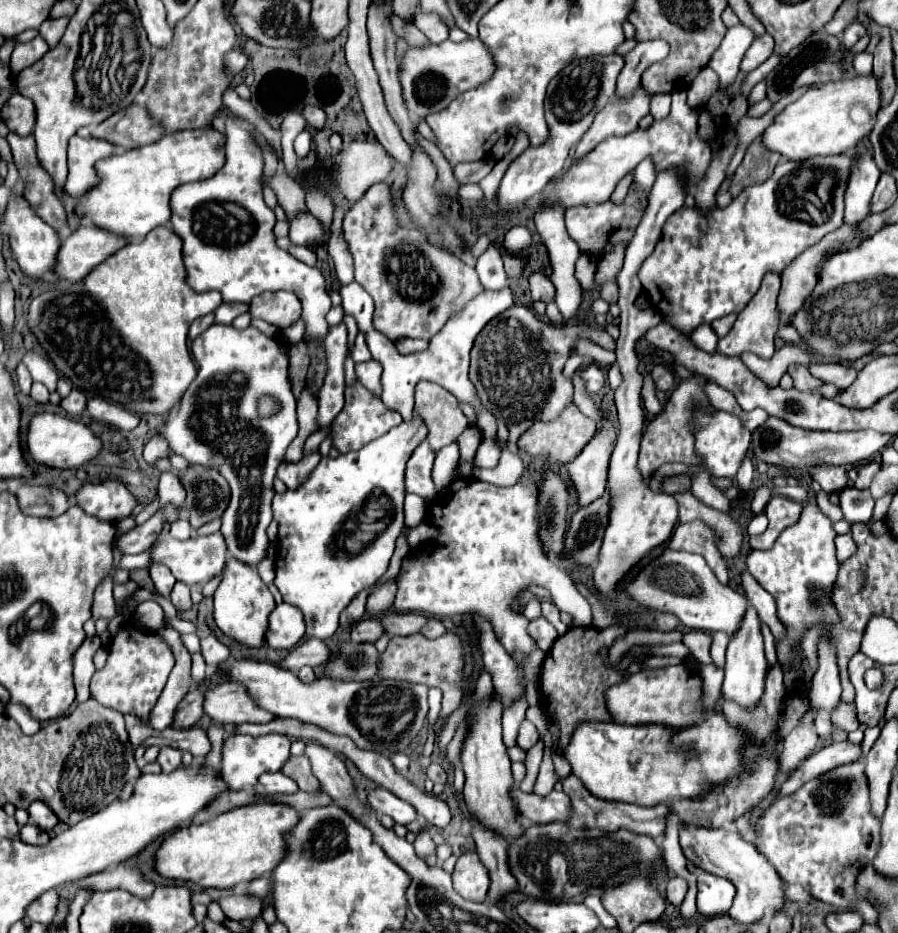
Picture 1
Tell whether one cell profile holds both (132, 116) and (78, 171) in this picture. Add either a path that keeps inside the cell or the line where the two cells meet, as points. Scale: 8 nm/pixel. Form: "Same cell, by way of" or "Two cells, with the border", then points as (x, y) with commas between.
Two cells, with the border (88, 135), (93, 136), (97, 139), (108, 141), (109, 143), (112, 143), (118, 150)

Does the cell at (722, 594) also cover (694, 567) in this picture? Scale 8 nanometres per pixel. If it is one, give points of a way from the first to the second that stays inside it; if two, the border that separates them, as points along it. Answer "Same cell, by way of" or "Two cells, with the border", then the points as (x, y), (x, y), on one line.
Same cell, by way of (707, 584)

